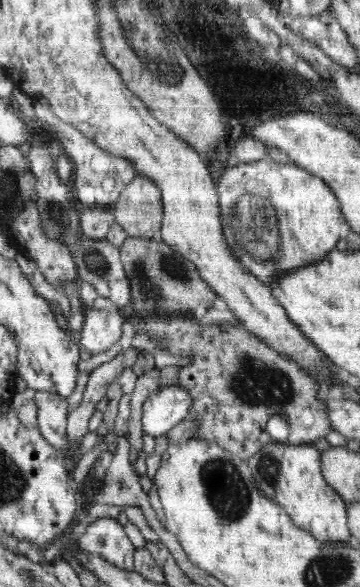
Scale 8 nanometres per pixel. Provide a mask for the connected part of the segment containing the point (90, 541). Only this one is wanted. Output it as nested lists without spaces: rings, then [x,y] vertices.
[[[106,517],[97,519],[85,529],[85,533],[73,543],[73,547],[102,555],[119,569],[127,571],[134,569],[136,547],[127,538],[124,527],[117,519]]]

